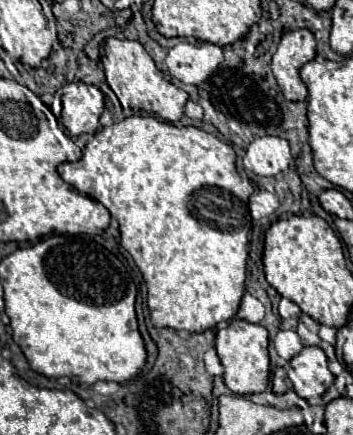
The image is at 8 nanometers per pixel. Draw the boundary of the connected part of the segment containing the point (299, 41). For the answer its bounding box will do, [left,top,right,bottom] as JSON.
[272,30,316,102]

